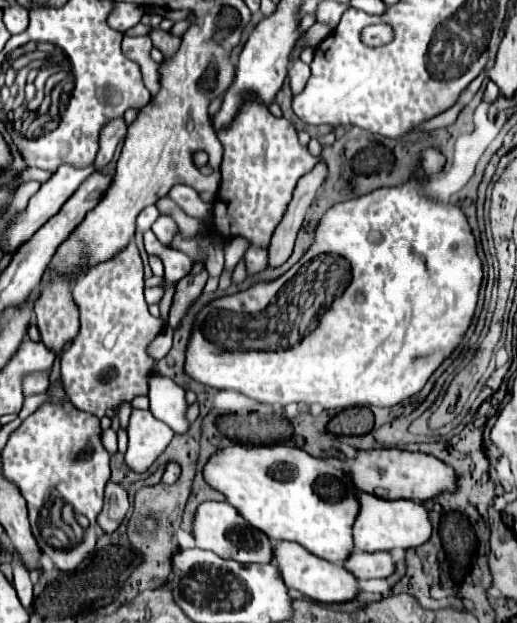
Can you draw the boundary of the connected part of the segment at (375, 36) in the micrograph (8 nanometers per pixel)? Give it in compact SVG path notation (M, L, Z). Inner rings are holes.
M385 24L367 26L367 28L363 30L363 40L365 40L367 44L371 44L371 46L379 46L379 44L385 44L385 42L389 42L391 38L393 38L393 34L391 34L389 26L385 26Z

